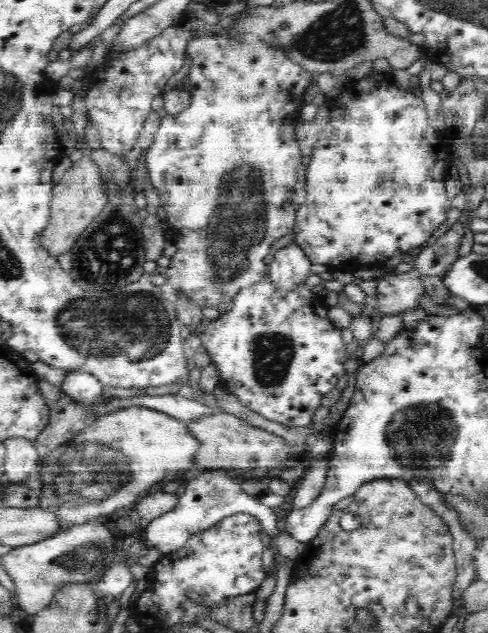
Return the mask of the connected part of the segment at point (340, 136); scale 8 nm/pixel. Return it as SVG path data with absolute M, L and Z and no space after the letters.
M377 70L365 75L365 80L357 84L357 94L342 94L339 108L330 110L330 120L326 126L320 130L316 138L315 150L311 156L311 164L307 167L306 178L306 199L299 207L296 214L296 222L293 232L294 242L297 243L313 264L324 264L336 274L351 274L353 271L363 269L367 266L384 266L389 262L394 262L402 253L407 252L433 236L433 232L445 222L447 211L451 208L451 199L447 198L447 190L444 187L444 179L439 178L439 139L443 136L439 131L431 128L425 103L423 99L417 97L409 90L401 90L395 84L389 82L379 82L383 80Z

